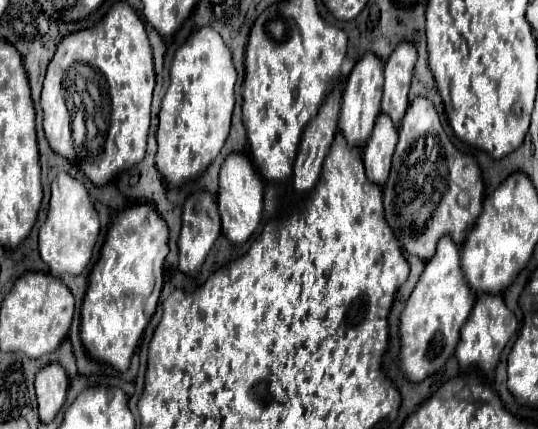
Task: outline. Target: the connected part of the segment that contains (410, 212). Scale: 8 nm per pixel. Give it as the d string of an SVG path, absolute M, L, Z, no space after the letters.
M416 97L402 123L400 139L392 159L390 177L384 185L384 213L390 229L400 245L424 261L428 261L442 235L450 235L456 245L464 243L464 235L472 229L480 215L484 185L476 159L458 153L448 139L434 103L426 97Z

